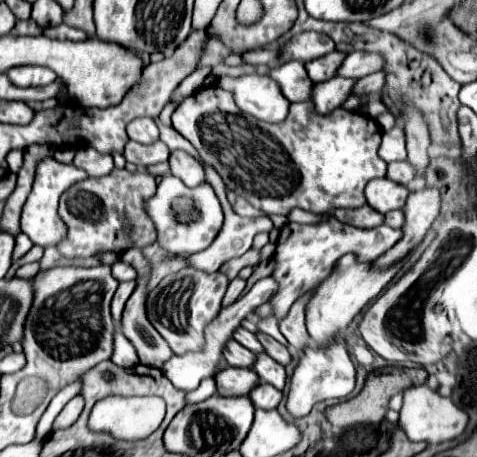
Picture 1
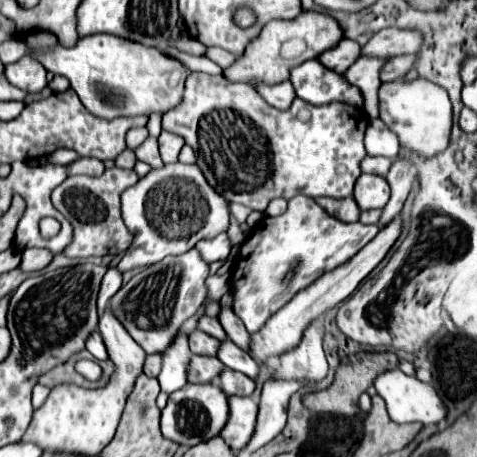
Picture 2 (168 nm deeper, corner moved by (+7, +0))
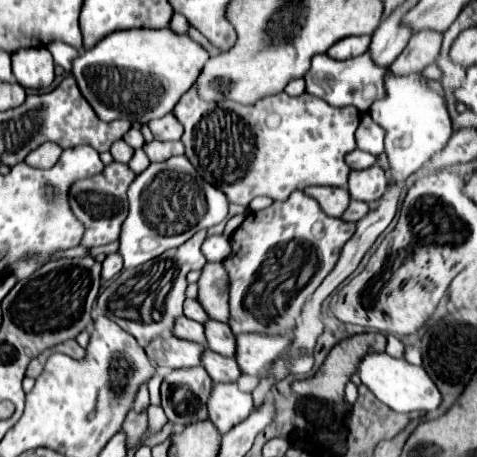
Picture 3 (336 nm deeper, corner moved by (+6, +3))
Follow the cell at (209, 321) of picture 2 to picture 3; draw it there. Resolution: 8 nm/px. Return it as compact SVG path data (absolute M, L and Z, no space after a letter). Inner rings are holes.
M186 300L184 304L184 314L190 318L190 320L196 320L200 324L206 324L208 322L208 314L204 312L204 308L200 306L198 300Z

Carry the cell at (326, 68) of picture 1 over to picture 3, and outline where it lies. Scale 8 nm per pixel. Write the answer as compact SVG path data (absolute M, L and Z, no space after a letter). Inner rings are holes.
M350 36L338 40L326 54L334 60L348 60L364 54L370 46L370 36Z

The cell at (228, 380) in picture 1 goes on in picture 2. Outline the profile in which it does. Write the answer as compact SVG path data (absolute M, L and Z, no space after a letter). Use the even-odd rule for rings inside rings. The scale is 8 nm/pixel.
M193 355L193 363L189 363L187 381L189 383L209 383L219 377L225 365L217 357L207 355Z

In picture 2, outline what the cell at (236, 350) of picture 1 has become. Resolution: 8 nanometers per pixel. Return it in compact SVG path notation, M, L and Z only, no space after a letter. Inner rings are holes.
M195 329L189 333L189 347L195 355L217 355L219 341L213 339L211 335L205 335L203 331Z

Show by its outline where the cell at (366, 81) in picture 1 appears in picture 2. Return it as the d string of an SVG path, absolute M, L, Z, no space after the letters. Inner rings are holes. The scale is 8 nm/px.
M399 55L389 59L381 71L381 81L395 81L399 77L405 77L413 69L415 61L417 55Z

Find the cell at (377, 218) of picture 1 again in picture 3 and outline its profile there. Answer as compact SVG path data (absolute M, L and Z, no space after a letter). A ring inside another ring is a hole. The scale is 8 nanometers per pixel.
M306 188L304 192L318 200L320 208L334 218L342 218L350 204L350 194L346 188Z

